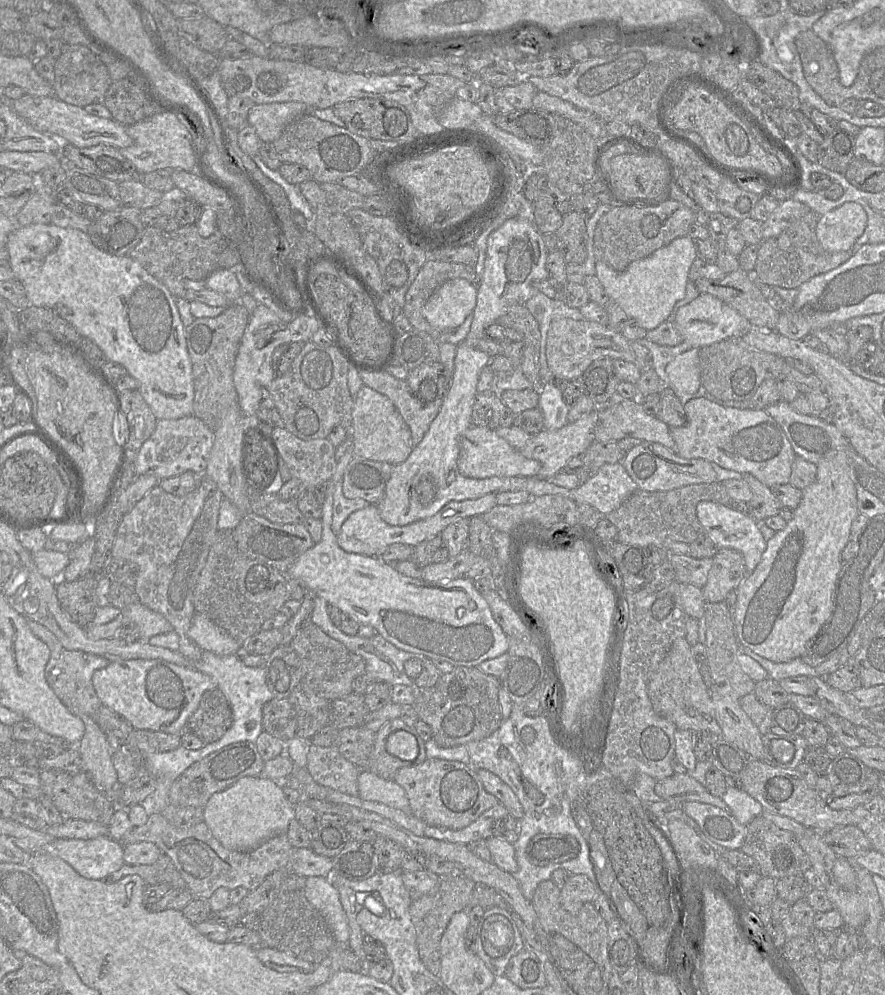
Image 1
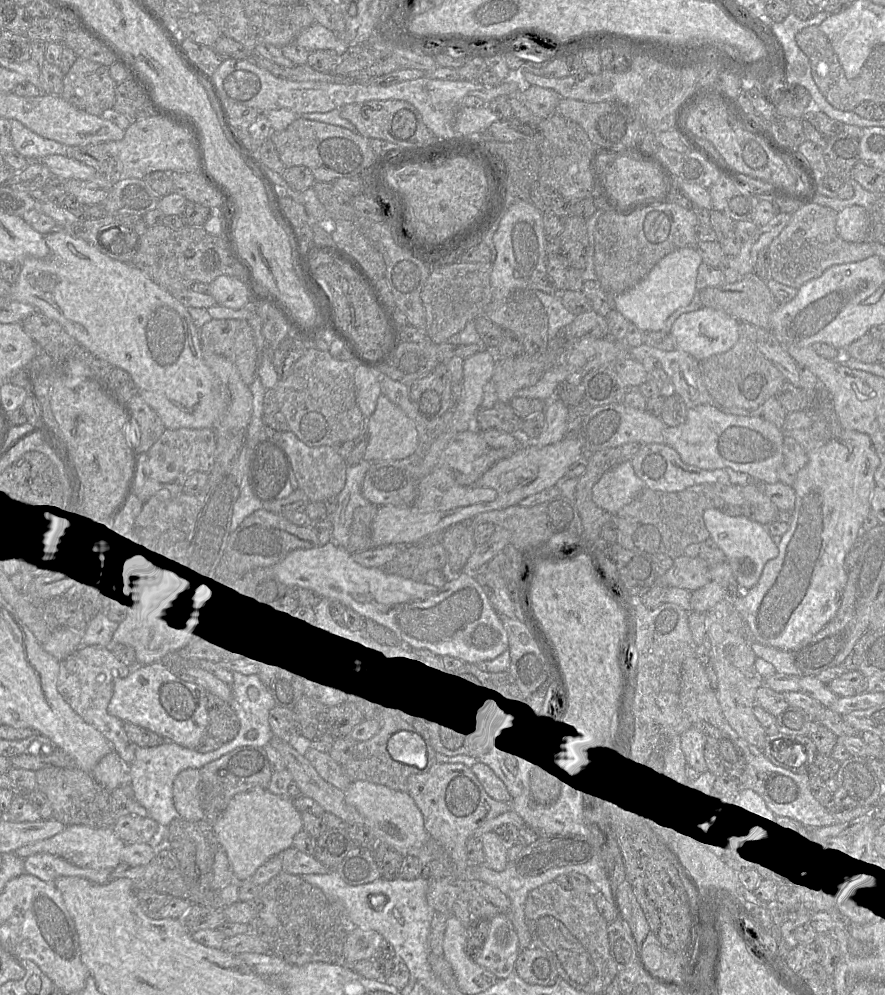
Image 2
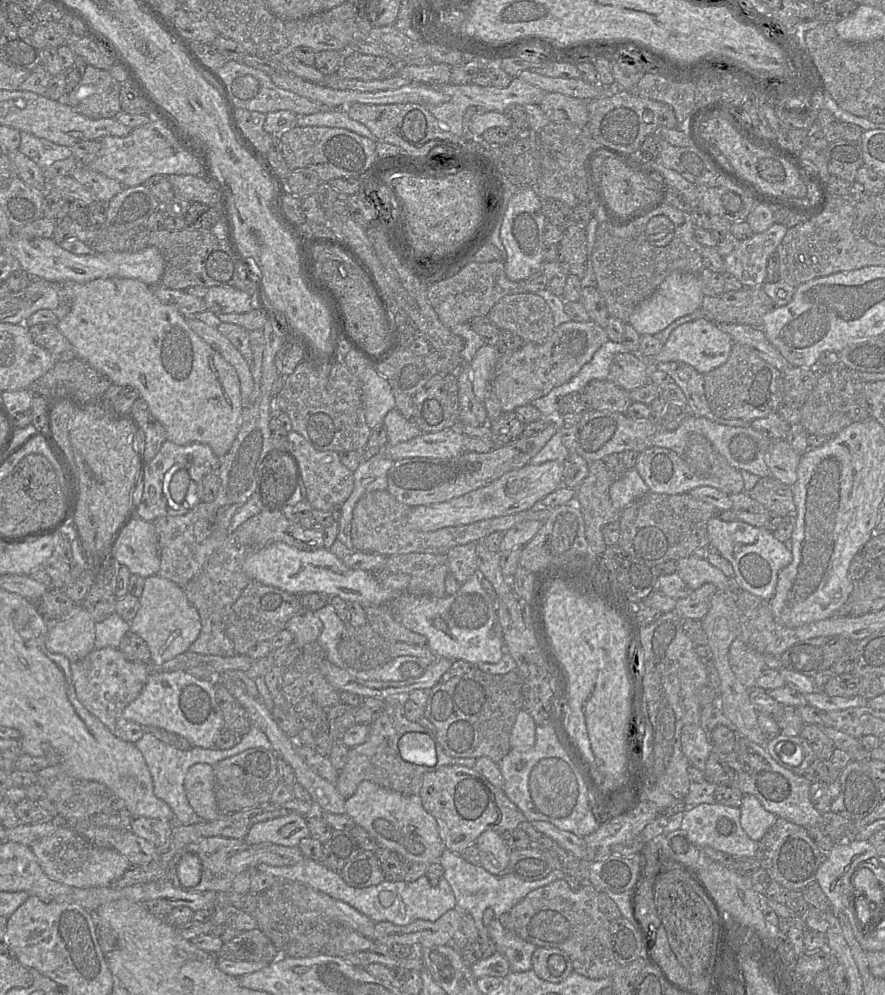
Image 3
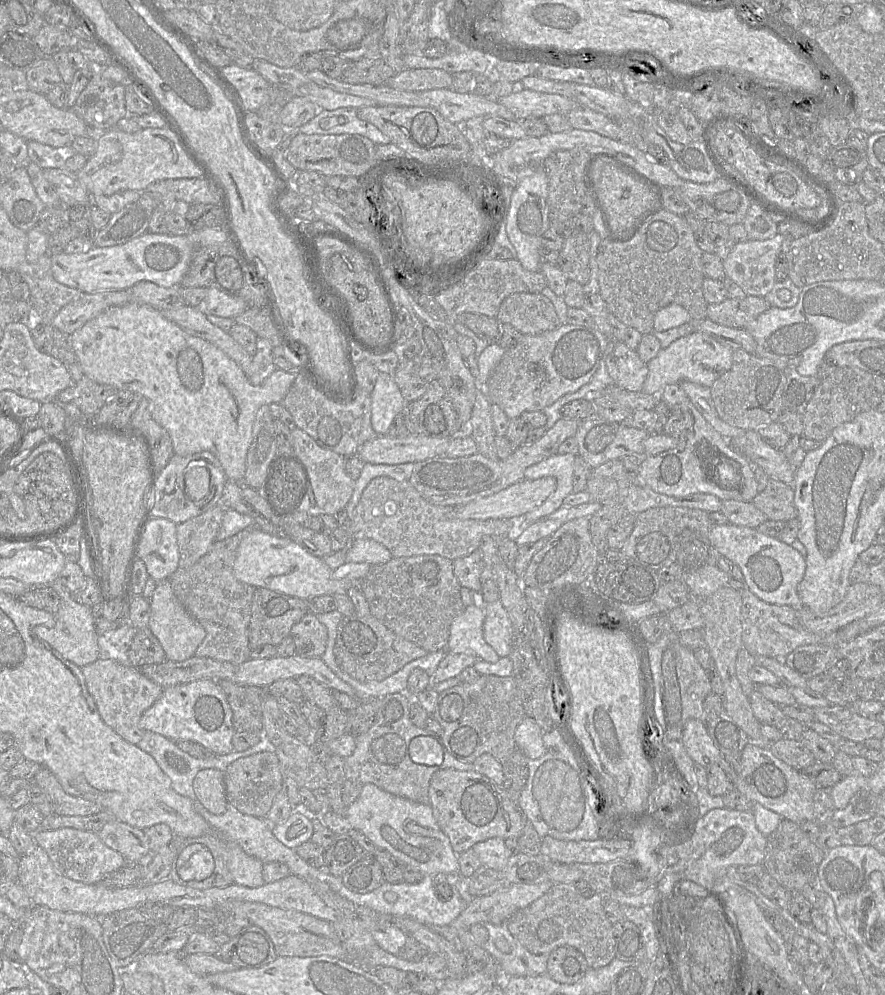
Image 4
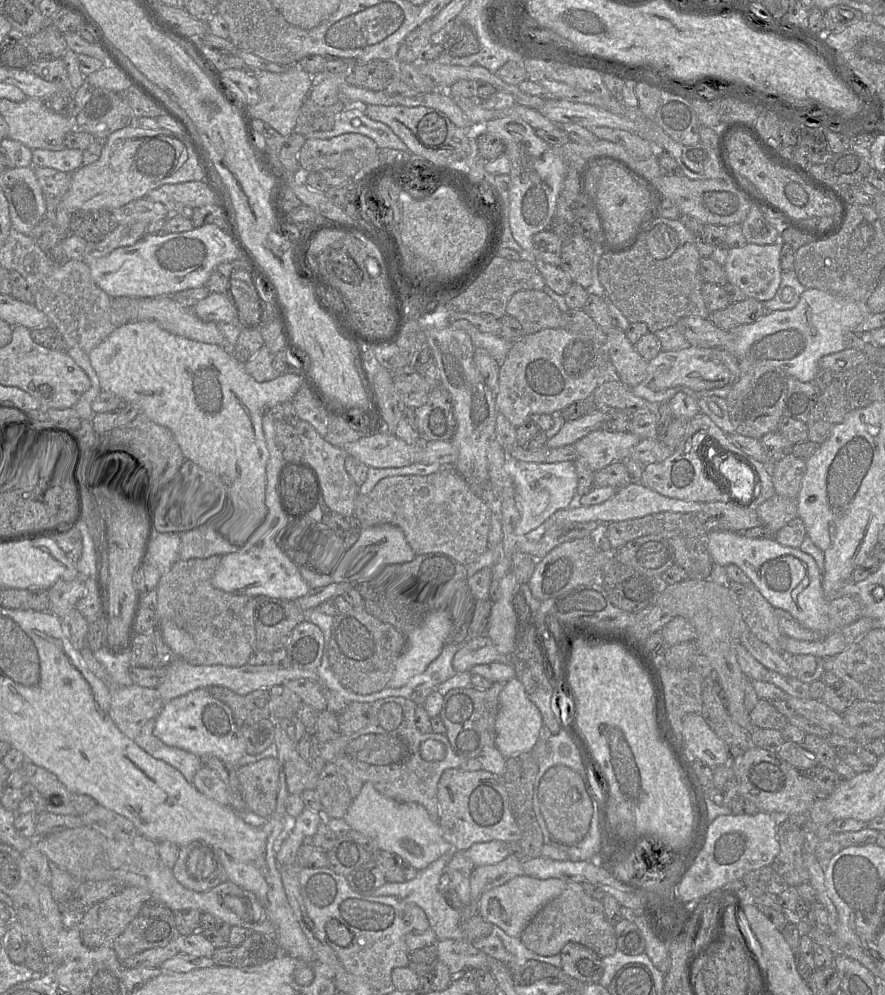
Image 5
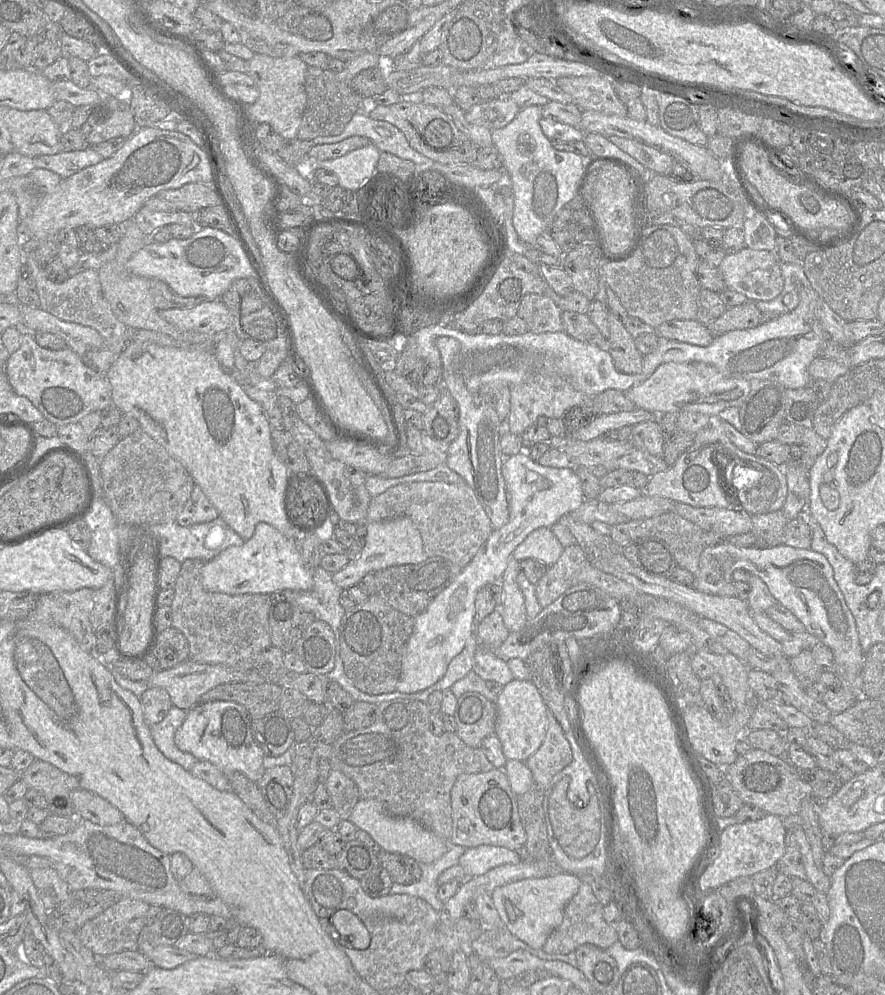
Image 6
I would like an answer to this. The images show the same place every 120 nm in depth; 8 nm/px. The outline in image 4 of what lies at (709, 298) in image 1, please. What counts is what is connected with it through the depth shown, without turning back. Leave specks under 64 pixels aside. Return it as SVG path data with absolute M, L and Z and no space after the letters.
M693 332L680 337L668 347L661 348L658 354L647 363L648 375L643 384L642 392L659 395L666 385L679 384L684 380L710 388L716 379L731 369L733 351L727 344L702 332Z

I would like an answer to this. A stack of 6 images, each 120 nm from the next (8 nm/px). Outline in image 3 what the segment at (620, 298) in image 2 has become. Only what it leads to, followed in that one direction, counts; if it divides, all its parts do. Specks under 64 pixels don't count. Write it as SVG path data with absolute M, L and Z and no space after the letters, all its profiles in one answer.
M673 271L648 298L642 301L631 314L628 323L640 334L654 335L664 330L676 319L701 308L704 294L698 273Z

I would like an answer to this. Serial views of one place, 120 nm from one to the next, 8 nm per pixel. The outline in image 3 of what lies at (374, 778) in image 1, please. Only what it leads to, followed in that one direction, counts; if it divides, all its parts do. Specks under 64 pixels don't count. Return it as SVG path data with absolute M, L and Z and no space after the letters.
M364 780L358 785L355 793L345 800L345 810L356 825L363 827L376 839L379 846L387 847L406 860L429 865L439 862L442 853L447 849L439 835L436 819L424 809L419 795L405 796L372 781Z

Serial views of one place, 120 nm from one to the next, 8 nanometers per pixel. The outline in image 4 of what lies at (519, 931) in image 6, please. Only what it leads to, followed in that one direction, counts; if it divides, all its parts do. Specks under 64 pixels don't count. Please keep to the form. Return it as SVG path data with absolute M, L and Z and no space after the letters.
M545 881L539 884L514 884L490 895L475 897L466 905L460 915L450 924L445 926L429 926L435 932L449 941L455 941L466 930L477 923L491 923L501 925L513 916L517 911L527 907L532 902L548 892L555 883Z

